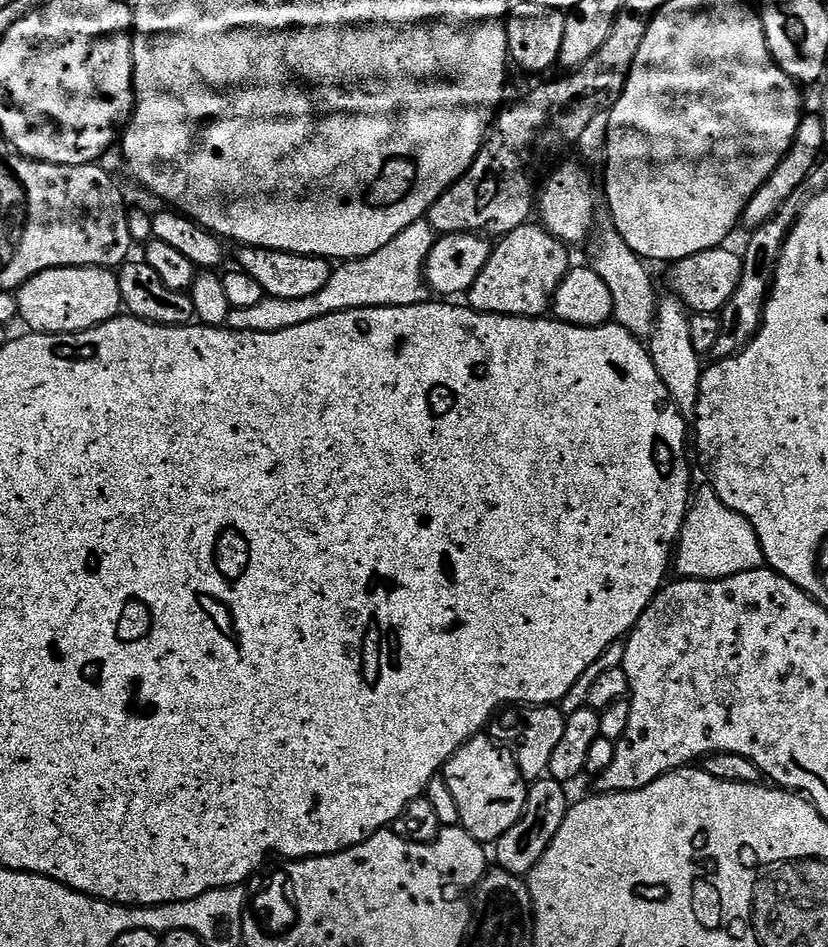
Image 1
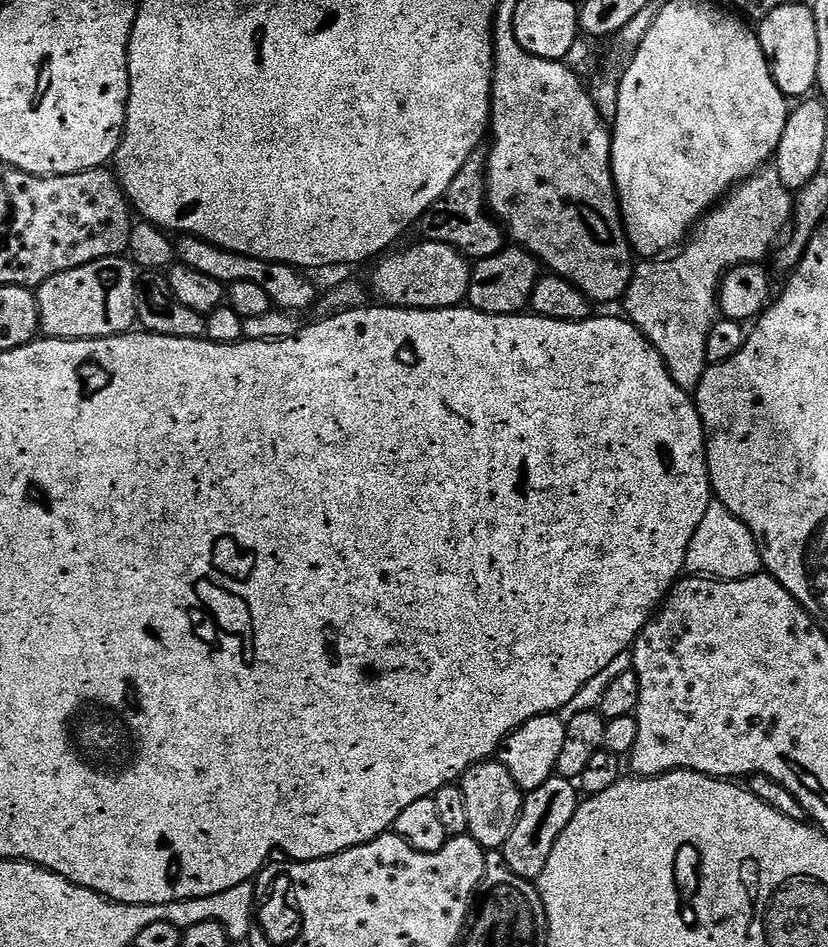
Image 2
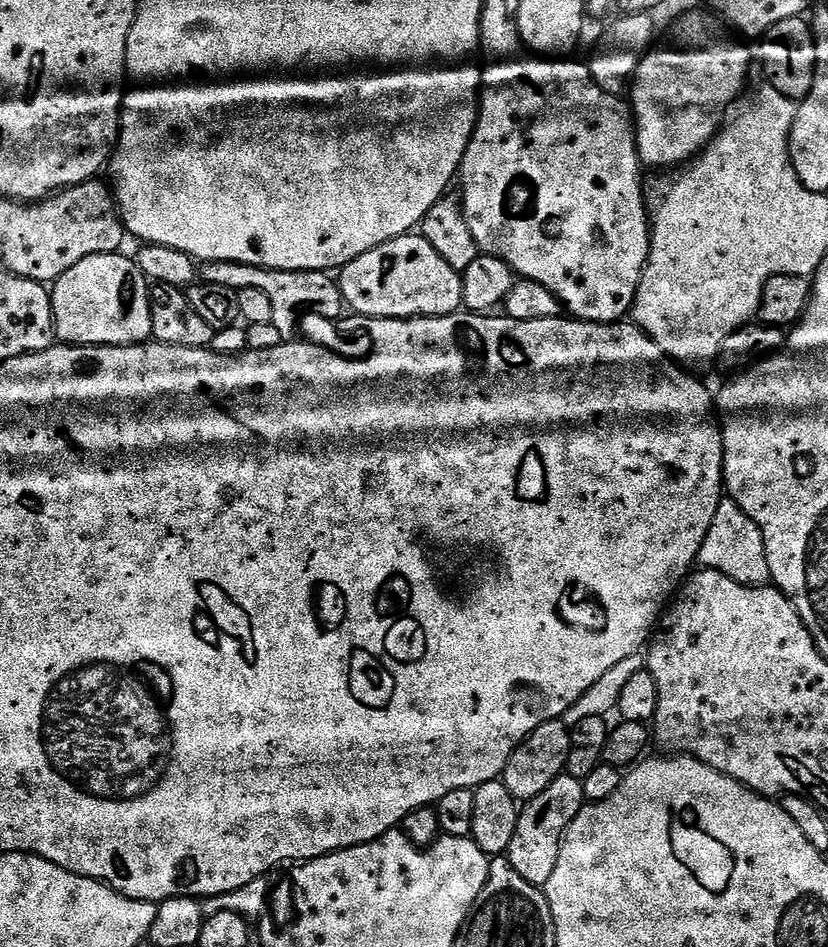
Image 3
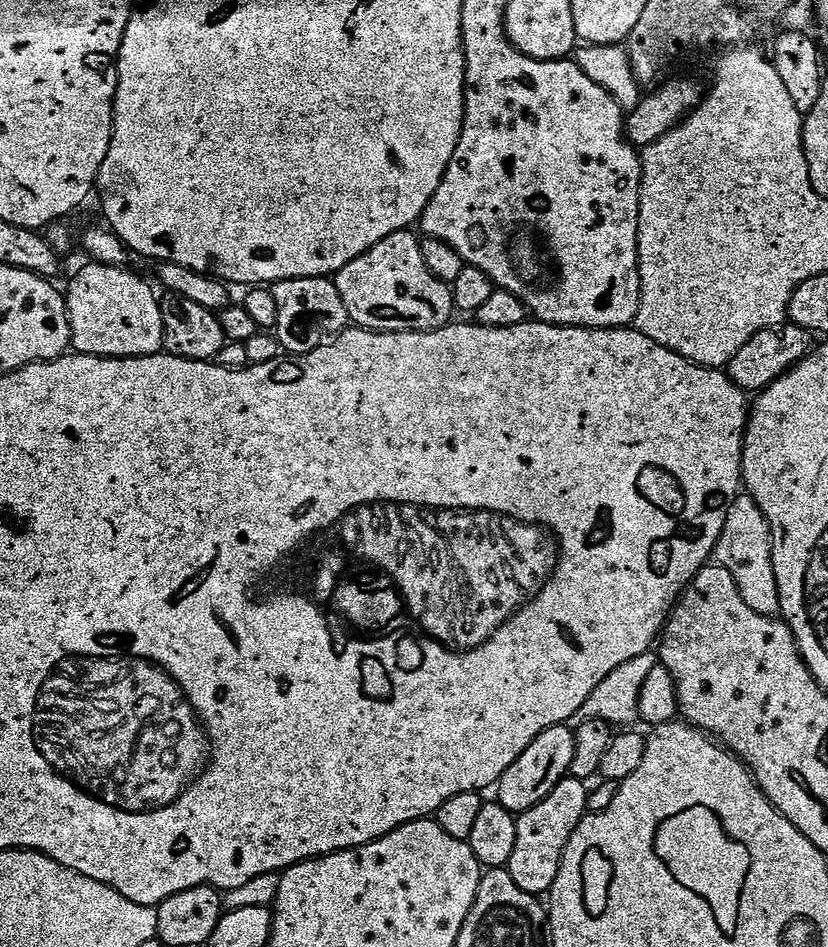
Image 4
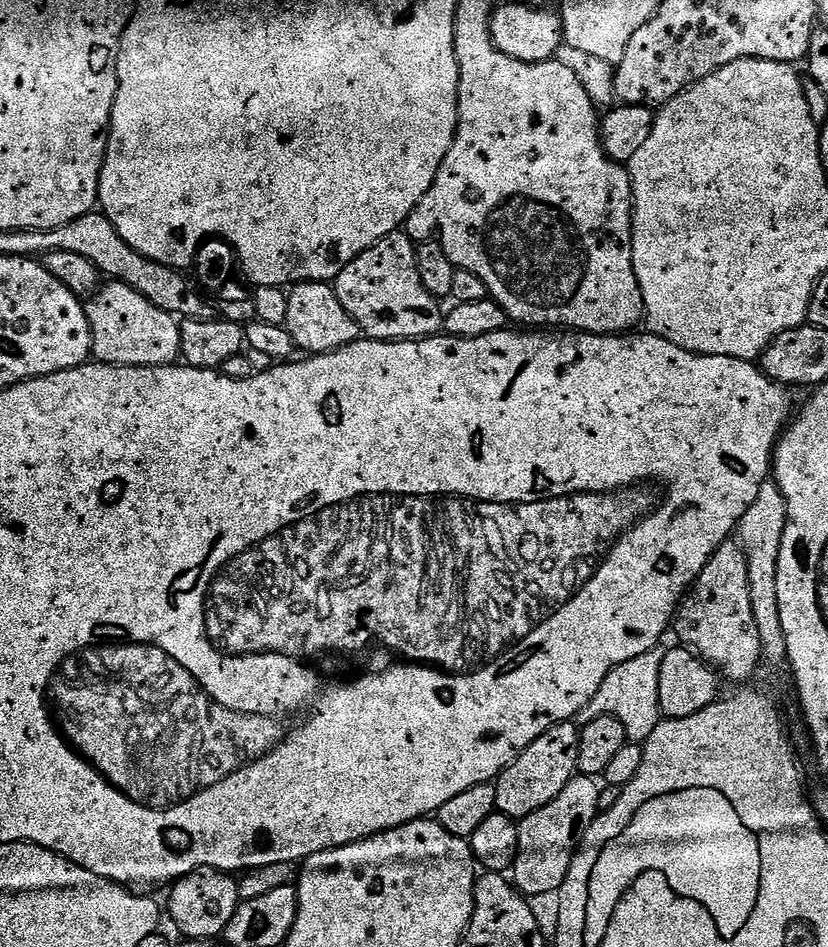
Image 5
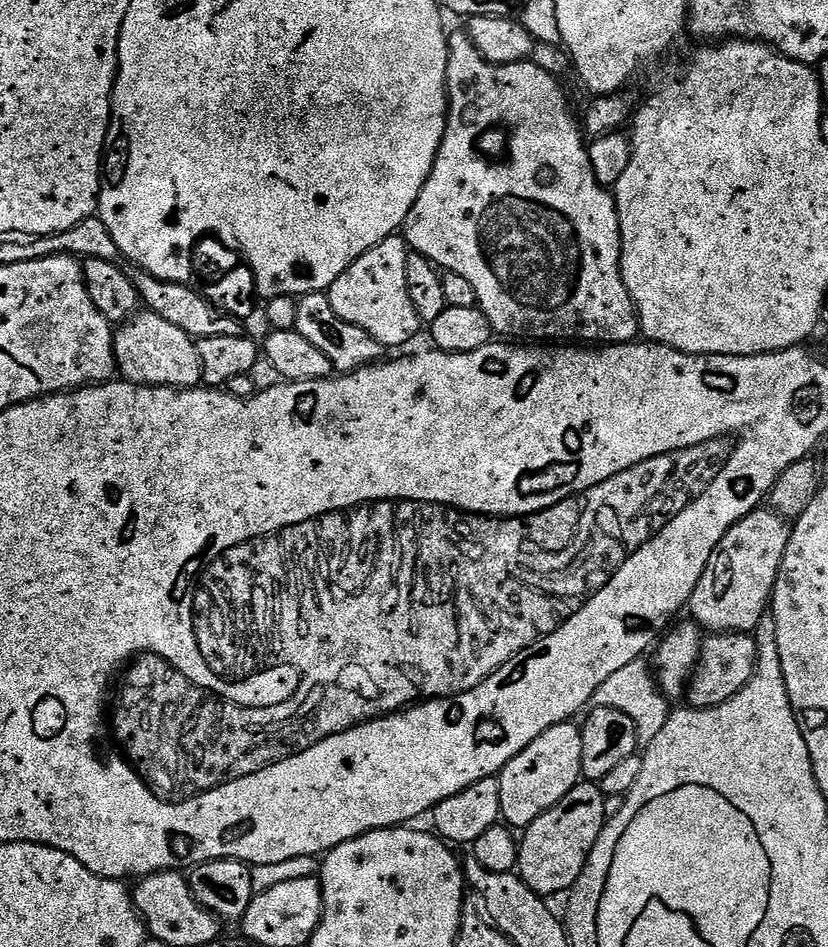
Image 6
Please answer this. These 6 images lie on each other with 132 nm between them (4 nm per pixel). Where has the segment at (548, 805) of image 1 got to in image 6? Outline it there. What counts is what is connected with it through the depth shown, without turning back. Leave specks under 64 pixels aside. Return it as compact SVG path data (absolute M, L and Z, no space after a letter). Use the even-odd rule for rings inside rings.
M581 782L573 786L560 804L534 818L534 822L523 829L518 840L518 875L526 882L526 886L530 886L530 890L534 890L541 898L549 898L559 892L567 893L576 885L590 850L594 850L594 842L598 842L598 834L602 834L604 829L604 800L605 795L599 783Z

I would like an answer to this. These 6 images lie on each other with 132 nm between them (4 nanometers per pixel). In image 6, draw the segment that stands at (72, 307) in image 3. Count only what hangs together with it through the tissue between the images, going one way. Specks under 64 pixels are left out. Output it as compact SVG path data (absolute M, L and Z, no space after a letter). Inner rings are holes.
M147 310L125 320L115 329L114 350L119 375L129 384L145 384L151 388L194 388L204 378L202 362L198 362L196 341L182 330L178 330L178 326L166 322L166 318L158 318L158 314Z

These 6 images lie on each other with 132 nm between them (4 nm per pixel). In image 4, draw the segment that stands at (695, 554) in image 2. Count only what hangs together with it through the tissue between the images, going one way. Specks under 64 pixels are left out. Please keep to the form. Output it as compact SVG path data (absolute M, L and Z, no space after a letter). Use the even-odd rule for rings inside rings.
M741 494L730 506L726 514L726 526L722 526L722 534L716 543L714 560L719 567L730 570L742 602L746 602L750 610L763 616L781 615L778 578L774 578L770 522L766 522L766 514L758 510L758 502L754 502L752 496Z

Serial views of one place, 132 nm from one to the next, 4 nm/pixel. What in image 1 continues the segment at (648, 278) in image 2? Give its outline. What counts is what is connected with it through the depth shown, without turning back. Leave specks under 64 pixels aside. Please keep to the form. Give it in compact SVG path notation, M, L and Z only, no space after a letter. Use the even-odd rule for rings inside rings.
M671 294L665 295L656 305L656 327L652 329L646 347L652 356L654 370L658 370L658 378L666 382L666 390L672 401L679 406L681 412L692 414L696 411L698 394L700 393L700 374L702 358L694 350L690 342L690 313L682 301Z

